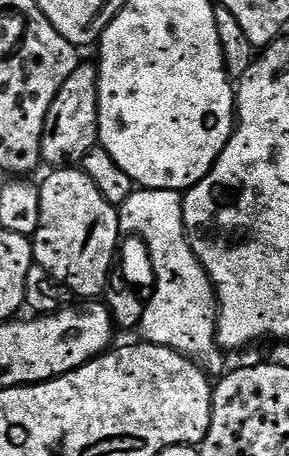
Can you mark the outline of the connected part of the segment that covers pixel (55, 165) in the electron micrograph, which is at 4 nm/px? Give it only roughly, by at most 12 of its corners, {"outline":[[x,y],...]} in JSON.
{"outline":[[78,63],[50,103],[41,162],[76,167],[97,148],[98,75]]}

